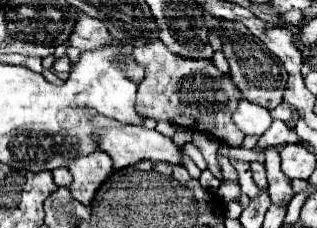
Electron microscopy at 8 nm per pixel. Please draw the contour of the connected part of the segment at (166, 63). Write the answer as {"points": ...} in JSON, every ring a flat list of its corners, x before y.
{"points":[[158,39,136,47,134,57,146,69,146,77,138,85,136,99,136,111,140,111,142,117,170,121,188,131,212,131,216,139,230,143,230,147,242,147,244,133,232,121,232,113,236,111,242,93,228,73,222,73,214,67,212,59,188,61,184,57,172,57,168,47]]}

